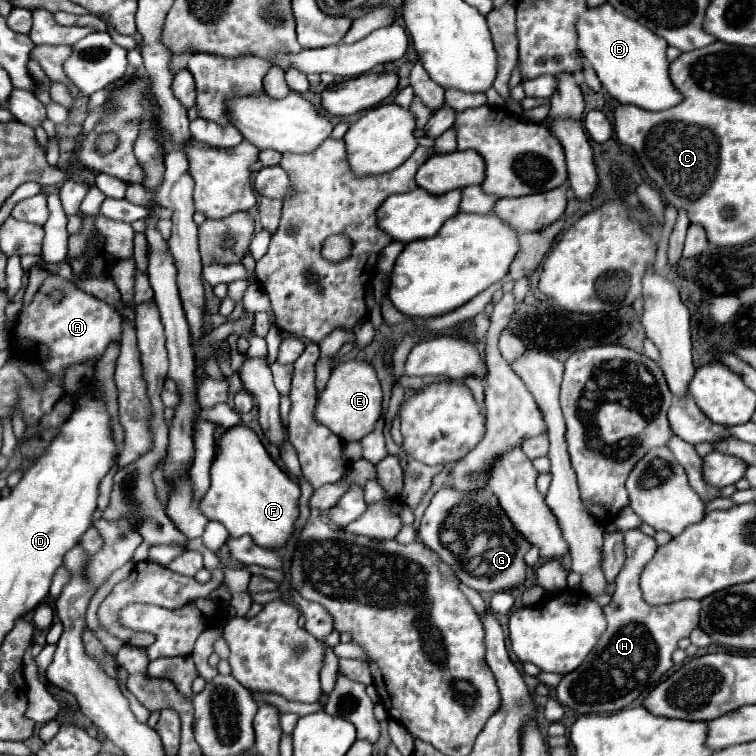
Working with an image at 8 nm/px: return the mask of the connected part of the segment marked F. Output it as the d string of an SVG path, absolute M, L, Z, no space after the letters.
M238 423L238 425L224 431L222 439L216 441L216 459L212 463L210 473L212 473L212 483L210 483L210 489L206 491L206 495L202 497L202 513L208 519L222 523L226 527L226 531L230 533L230 537L250 535L260 547L278 549L278 547L284 547L288 543L288 539L294 533L294 521L300 515L300 511L298 511L300 485L296 481L292 481L270 459L268 451L264 449L258 435L250 427L246 427L244 423Z

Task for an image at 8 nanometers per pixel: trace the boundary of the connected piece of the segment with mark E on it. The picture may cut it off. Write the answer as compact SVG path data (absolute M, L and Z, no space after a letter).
M350 359L338 363L332 369L332 375L324 391L318 395L318 403L314 407L314 419L326 425L340 439L350 443L350 441L360 441L364 435L368 435L374 429L380 415L382 415L382 389L374 367L362 359Z

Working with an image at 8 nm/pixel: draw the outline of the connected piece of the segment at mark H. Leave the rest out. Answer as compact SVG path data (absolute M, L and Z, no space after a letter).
M628 529L624 539L626 563L616 577L612 601L604 607L608 629L588 659L576 671L564 675L556 687L558 703L576 713L616 713L632 705L644 691L656 687L654 683L658 683L672 667L672 653L676 651L678 641L690 637L694 627L698 627L700 601L682 599L670 605L652 607L642 599L638 579L644 565L654 557L658 545L654 537L644 535L640 529Z

